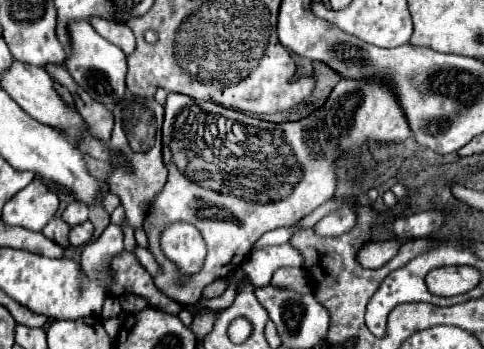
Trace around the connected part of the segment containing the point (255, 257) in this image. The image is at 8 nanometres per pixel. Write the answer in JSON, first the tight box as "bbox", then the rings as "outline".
{"bbox":[241,244,301,286],"outline":[[[291,244],[253,248],[247,260],[241,264],[241,268],[245,268],[249,274],[253,286],[269,284],[273,272],[283,266],[301,266],[301,256],[295,248],[291,248]]]}

